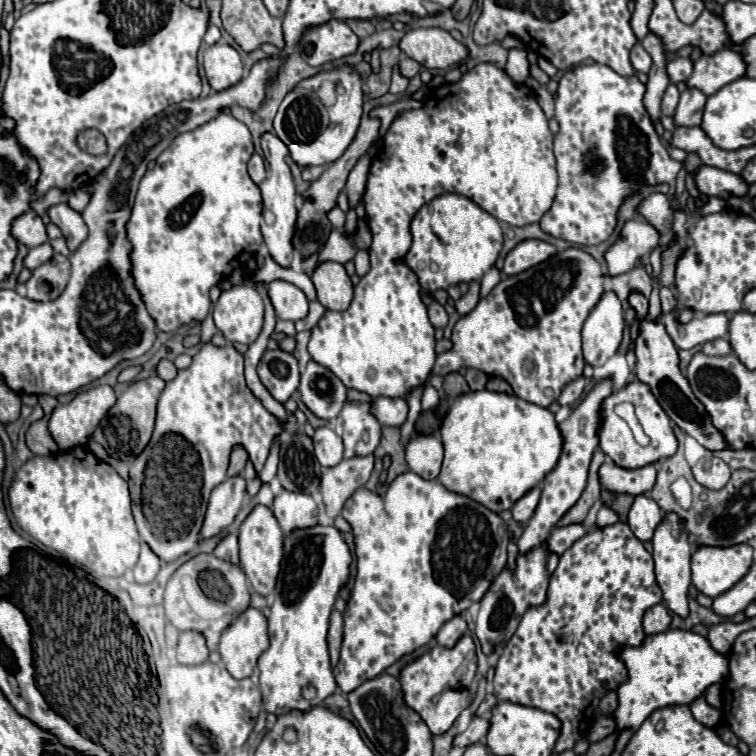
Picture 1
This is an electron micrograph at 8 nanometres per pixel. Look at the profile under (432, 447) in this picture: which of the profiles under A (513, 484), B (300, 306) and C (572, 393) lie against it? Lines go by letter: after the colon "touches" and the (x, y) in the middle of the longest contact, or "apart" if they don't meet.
A: touches (443, 454)
B: apart
C: apart

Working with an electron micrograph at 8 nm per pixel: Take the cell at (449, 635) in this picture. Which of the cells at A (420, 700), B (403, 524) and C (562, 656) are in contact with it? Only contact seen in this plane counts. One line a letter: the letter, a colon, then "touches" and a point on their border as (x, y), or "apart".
A: touches (455, 642)
B: touches (445, 622)
C: apart

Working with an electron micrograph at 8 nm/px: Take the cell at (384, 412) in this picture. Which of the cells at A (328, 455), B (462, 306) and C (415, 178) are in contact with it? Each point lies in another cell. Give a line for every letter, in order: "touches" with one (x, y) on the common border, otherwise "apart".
A: apart
B: apart
C: touches (388, 397)

